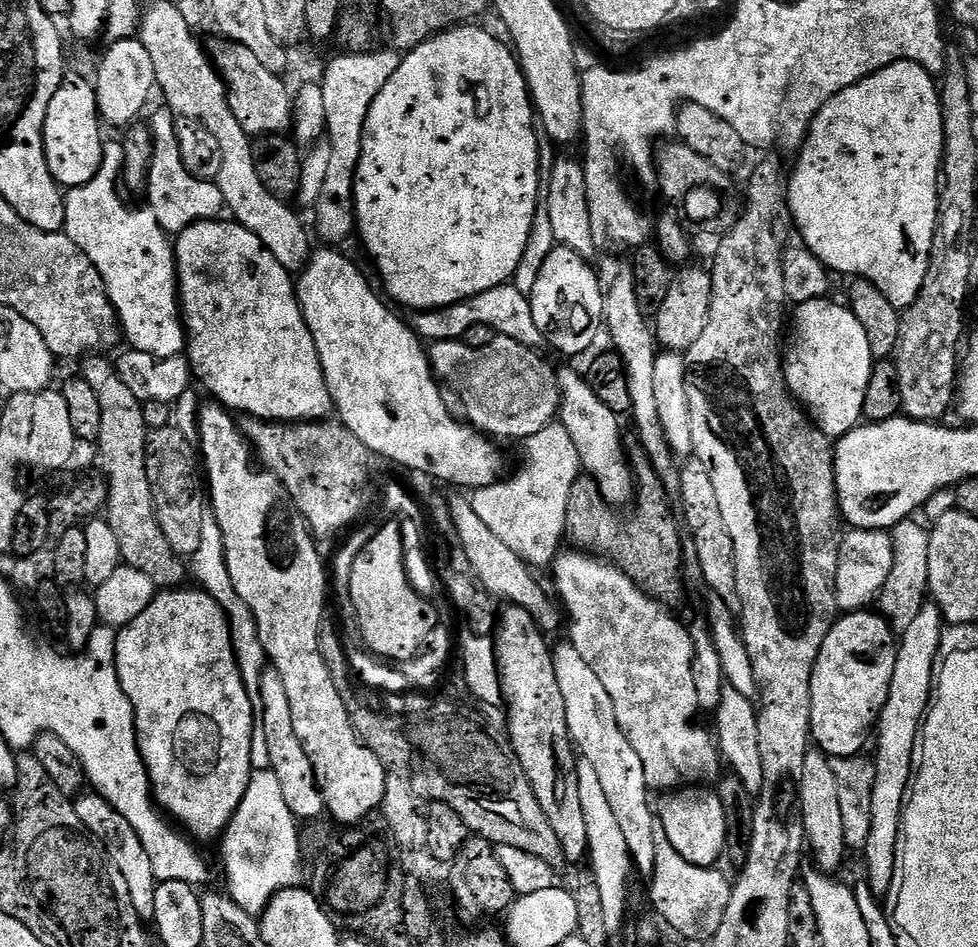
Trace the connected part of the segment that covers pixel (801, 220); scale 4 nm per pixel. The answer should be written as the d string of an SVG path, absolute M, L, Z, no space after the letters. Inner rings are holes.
M896 61L850 86L846 90L837 92L826 106L822 106L820 113L810 121L808 134L803 147L795 157L796 169L791 169L787 177L788 208L792 211L792 222L795 231L800 231L803 247L813 252L818 259L833 273L841 272L847 278L868 280L882 294L890 306L907 310L916 302L922 284L926 282L926 274L930 266L930 254L934 242L934 226L936 225L936 211L940 205L940 185L942 183L942 165L944 162L944 131L942 130L942 110L940 109L940 93L934 76L922 66L913 61Z

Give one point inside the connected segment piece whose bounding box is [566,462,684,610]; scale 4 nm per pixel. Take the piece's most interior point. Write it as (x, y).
(646, 546)

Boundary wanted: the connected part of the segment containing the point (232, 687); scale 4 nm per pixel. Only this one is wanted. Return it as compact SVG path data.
M181 586L171 590L157 591L156 597L124 628L116 633L116 669L118 678L122 682L122 690L126 690L126 698L130 698L132 709L136 715L136 740L140 743L140 756L144 760L144 765L148 771L148 781L152 784L153 797L161 809L193 841L216 840L219 841L228 830L228 824L234 818L240 803L244 800L244 795L248 789L248 784L252 780L253 766L250 762L250 750L252 749L252 735L254 734L254 710L250 702L250 694L246 694L246 686L242 682L242 674L238 670L238 662L234 654L232 645L232 635L228 625L228 615L210 598L210 594L199 587Z

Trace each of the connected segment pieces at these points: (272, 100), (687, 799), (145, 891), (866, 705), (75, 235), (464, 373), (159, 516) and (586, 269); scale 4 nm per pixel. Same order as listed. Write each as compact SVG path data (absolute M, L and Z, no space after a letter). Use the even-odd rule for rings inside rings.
M235 42L220 43L224 44L216 44L210 48L210 59L228 89L228 105L232 108L234 118L238 118L238 126L246 130L249 138L287 133L293 127L293 93L290 90L288 92L287 86L280 81L283 79L277 73L266 70L266 66L262 66L262 61L251 50L246 50L246 46Z
M689 787L687 790L672 790L658 800L658 824L666 830L670 846L694 866L713 867L716 859L723 857L728 842L726 810L715 791L703 787Z
M86 792L79 795L75 801L75 812L86 828L98 837L105 850L107 850L112 864L122 874L122 878L126 879L126 884L130 886L131 900L134 902L140 918L146 922L153 921L158 881L156 875L153 874L150 856L146 853L142 840L135 833L134 826L131 826L130 822L127 822L126 818L114 810L97 792Z
M872 610L841 615L826 634L810 682L811 739L825 756L859 756L865 751L864 743L869 743L890 694L897 647L897 633Z
M109 139L104 144L101 168L94 178L65 195L63 231L102 274L107 296L115 307L129 347L155 357L178 356L185 351L187 333L179 307L174 244L151 208L131 208L120 197L123 171L123 143Z
M497 336L494 342L490 342L490 346L481 348L466 346L463 340L437 340L430 348L433 373L441 381L449 380L456 387L458 394L456 396L463 405L467 423L489 437L509 436L517 442L538 434L538 430L553 423L560 410L560 387L556 381L557 369L551 368L540 355L537 349L522 346L505 336Z
M169 426L149 431L148 454L148 476L152 479L156 520L176 555L191 558L202 542L202 518L206 514L206 488L198 467L198 448L191 445L181 431Z
M554 248L542 266L542 274L538 274L538 282L534 282L530 299L534 323L542 330L545 345L557 348L564 356L582 355L602 332L605 291L600 288L597 269L574 250Z

